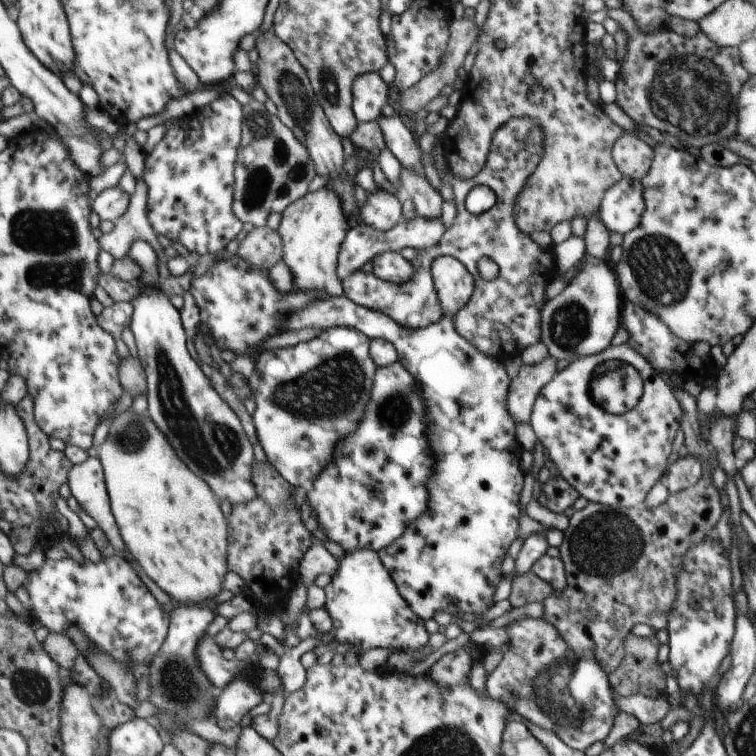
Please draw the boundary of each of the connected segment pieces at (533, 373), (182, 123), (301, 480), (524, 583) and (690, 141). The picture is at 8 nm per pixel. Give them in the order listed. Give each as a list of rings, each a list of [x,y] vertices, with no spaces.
[[[549,354],[536,365],[521,365],[517,375],[509,384],[505,408],[513,422],[525,422],[530,419],[530,412],[541,387],[553,378],[555,360]]]
[[[223,91],[209,105],[193,113],[168,120],[164,139],[154,150],[144,156],[144,179],[148,184],[148,217],[154,230],[165,236],[186,252],[217,254],[227,250],[228,244],[243,235],[243,222],[234,211],[236,169],[242,146],[242,126],[246,115],[244,105]]]
[[[331,327],[310,341],[265,351],[255,364],[249,386],[256,402],[253,422],[257,437],[267,460],[292,485],[307,488],[307,484],[314,484],[323,469],[335,458],[333,452],[338,442],[351,434],[363,418],[375,372],[367,346],[370,346],[369,338],[355,327]]]
[[[524,570],[523,574],[513,576],[508,601],[513,609],[517,605],[527,603],[541,603],[542,600],[551,594],[552,586],[541,580],[533,571]]]
[[[607,9],[607,16],[617,22],[618,28],[623,29],[626,36],[625,55],[619,63],[619,72],[614,80],[615,100],[614,103],[623,110],[623,112],[631,118],[635,125],[641,127],[655,128],[659,132],[671,134],[679,141],[682,141],[691,151],[697,151],[702,146],[709,146],[711,143],[725,143],[728,138],[735,138],[735,132],[738,126],[738,104],[737,94],[741,85],[750,77],[750,74],[742,67],[738,55],[738,47],[720,47],[714,45],[704,32],[698,31],[694,36],[684,37],[683,34],[674,32],[670,29],[655,29],[653,33],[642,31],[631,18],[631,15],[623,9]]]

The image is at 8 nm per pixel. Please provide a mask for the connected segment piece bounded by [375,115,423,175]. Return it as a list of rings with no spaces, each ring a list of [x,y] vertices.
[[[379,115],[375,122],[384,138],[385,148],[395,155],[401,166],[423,175],[420,163],[422,154],[419,151],[419,146],[413,140],[411,132],[401,122],[401,118],[397,115],[390,117]]]

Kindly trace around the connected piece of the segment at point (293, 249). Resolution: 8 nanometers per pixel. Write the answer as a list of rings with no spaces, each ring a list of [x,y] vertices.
[[[325,187],[308,192],[283,213],[283,220],[278,228],[284,242],[285,261],[294,272],[296,288],[304,291],[324,290],[326,296],[343,297],[342,284],[335,276],[337,252],[347,232],[347,220],[343,216],[342,199],[331,189]]]

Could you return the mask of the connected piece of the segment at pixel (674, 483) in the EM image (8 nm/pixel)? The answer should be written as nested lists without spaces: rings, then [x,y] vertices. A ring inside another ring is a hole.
[[[686,455],[671,462],[660,481],[665,485],[668,496],[693,486],[702,476],[703,462],[693,455]]]

